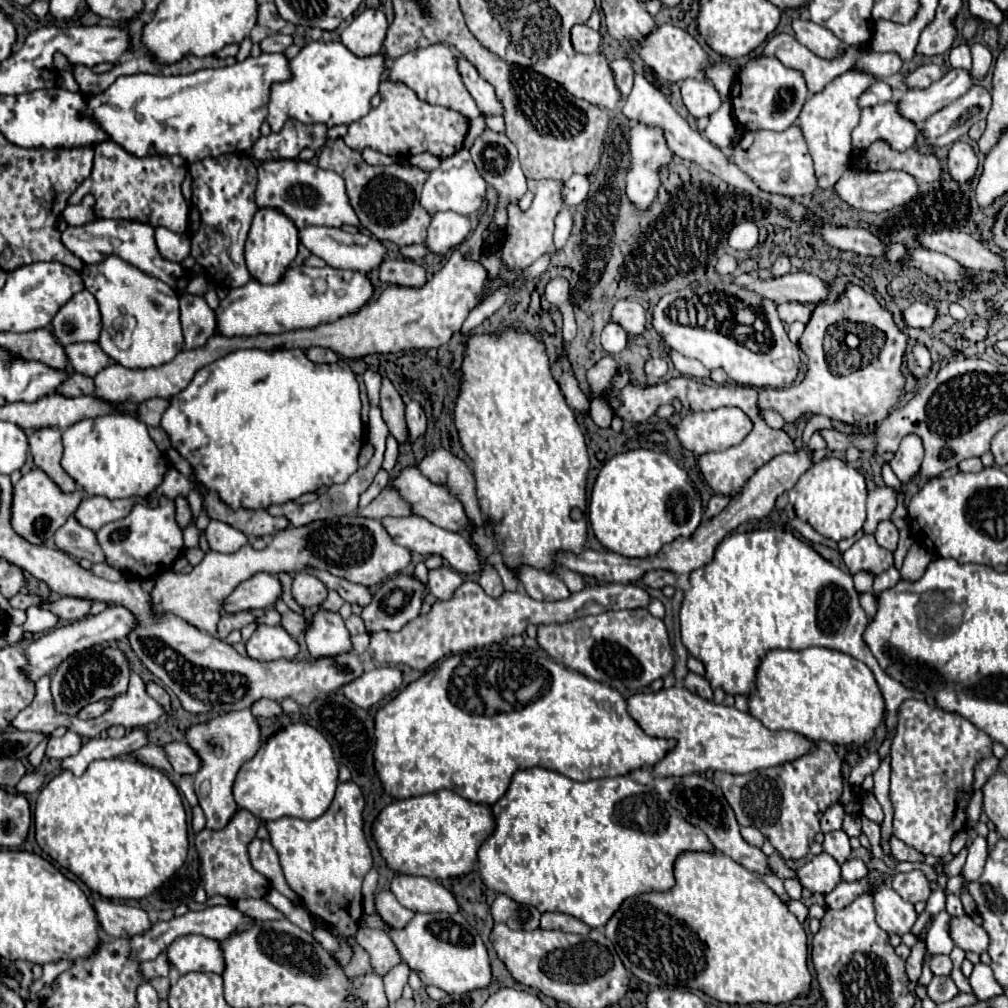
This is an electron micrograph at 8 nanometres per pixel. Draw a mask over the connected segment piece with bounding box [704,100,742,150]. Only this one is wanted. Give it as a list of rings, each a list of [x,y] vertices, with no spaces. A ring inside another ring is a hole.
[[[724,100],[724,104],[720,106],[720,110],[716,110],[710,116],[710,124],[704,130],[704,136],[718,146],[720,150],[724,148],[732,148],[736,144],[736,138],[742,136],[740,128],[736,126],[734,118],[732,118],[732,106],[730,100]]]

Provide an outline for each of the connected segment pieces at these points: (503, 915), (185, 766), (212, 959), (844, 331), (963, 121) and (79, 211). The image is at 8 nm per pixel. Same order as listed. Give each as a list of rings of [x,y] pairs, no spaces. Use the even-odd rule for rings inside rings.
[[[500,894],[494,904],[492,904],[492,916],[494,916],[494,922],[508,922],[508,918],[520,908],[518,902],[514,902],[512,898]]]
[[[172,742],[164,746],[176,774],[196,774],[202,766],[200,756],[186,742]]]
[[[196,934],[176,938],[176,942],[168,946],[166,956],[168,962],[176,966],[180,974],[188,974],[188,972],[220,974],[224,970],[224,958],[218,942]]]
[[[848,286],[846,294],[834,304],[816,306],[798,344],[808,356],[806,378],[800,386],[758,390],[760,410],[778,412],[788,424],[804,416],[822,414],[864,430],[870,424],[880,426],[890,410],[898,406],[906,384],[902,370],[906,336],[894,324],[892,314],[860,286]],[[828,342],[838,342],[838,348],[832,348]]]
[[[974,84],[964,96],[924,120],[924,124],[920,126],[924,144],[932,148],[942,148],[956,142],[960,136],[968,134],[972,124],[986,118],[990,104],[990,92],[980,84]]]
[[[86,196],[80,204],[76,206],[66,206],[64,210],[64,220],[70,224],[70,226],[84,226],[88,222],[94,222],[96,220],[96,212],[94,212],[94,198],[92,196]]]

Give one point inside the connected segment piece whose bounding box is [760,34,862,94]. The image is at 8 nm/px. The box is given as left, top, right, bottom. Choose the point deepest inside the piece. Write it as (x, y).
(817, 72)

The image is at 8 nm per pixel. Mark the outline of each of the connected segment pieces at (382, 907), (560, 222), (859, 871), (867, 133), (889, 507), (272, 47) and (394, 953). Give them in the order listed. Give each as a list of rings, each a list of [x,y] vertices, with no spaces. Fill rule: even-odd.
[[[382,890],[382,892],[376,892],[374,894],[374,908],[376,908],[376,912],[388,924],[392,924],[396,928],[406,926],[410,922],[410,918],[414,916],[414,912],[408,910],[408,908],[404,908],[390,890]]]
[[[570,208],[560,210],[558,216],[556,216],[556,220],[554,220],[554,224],[556,224],[554,246],[556,246],[556,250],[560,250],[566,244],[566,240],[570,236],[570,230],[572,230],[572,212],[570,212]]]
[[[852,858],[852,860],[846,860],[842,864],[842,880],[846,880],[846,882],[862,880],[866,874],[868,874],[868,868],[866,868],[866,864],[862,860]]]
[[[892,102],[864,108],[858,126],[852,132],[852,158],[858,158],[866,148],[878,140],[888,142],[896,152],[908,150],[916,142],[916,126],[906,118],[900,118]]]
[[[876,488],[874,492],[868,494],[868,518],[864,522],[864,534],[874,534],[878,524],[888,520],[892,510],[896,508],[896,494],[892,488]]]
[[[270,34],[266,36],[262,42],[260,42],[260,50],[262,52],[284,52],[290,44],[292,44],[292,36],[286,36],[286,34]]]
[[[360,924],[356,942],[370,954],[372,970],[378,976],[388,974],[394,966],[398,966],[402,962],[396,946],[392,944],[392,940],[386,936],[384,930],[372,930],[372,928]]]

